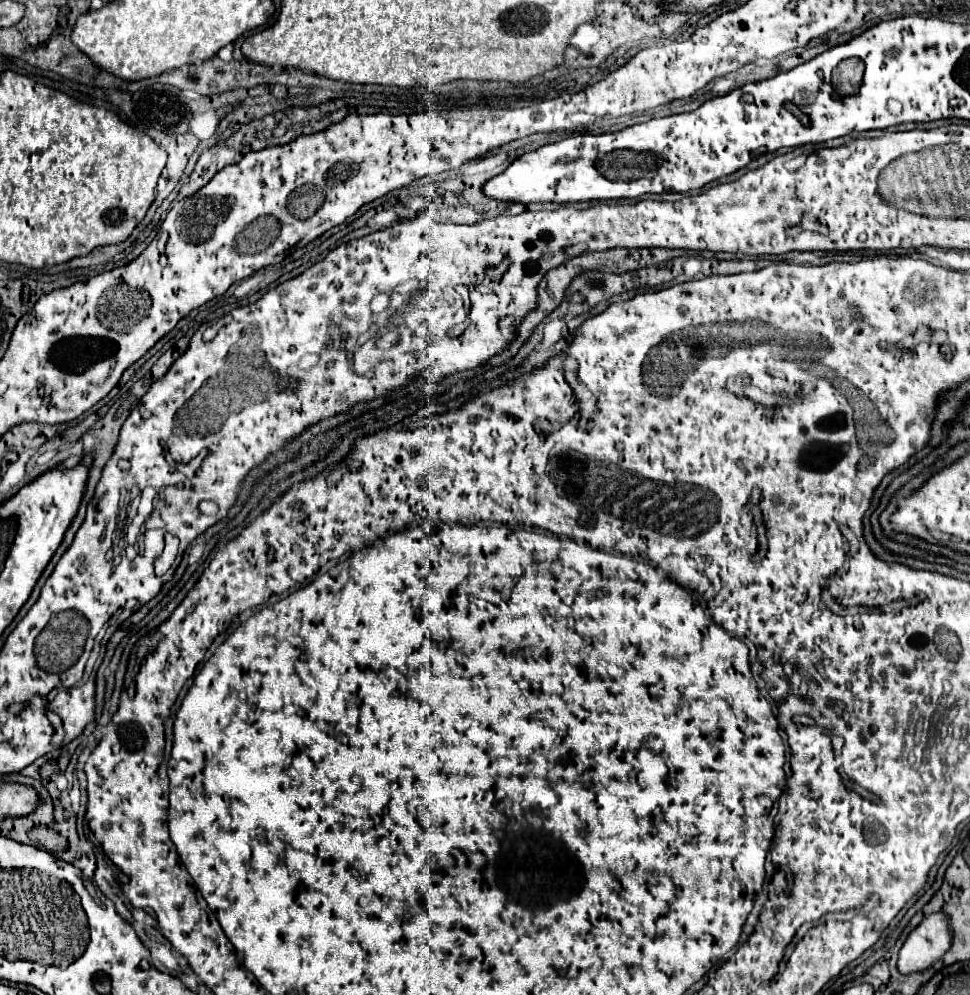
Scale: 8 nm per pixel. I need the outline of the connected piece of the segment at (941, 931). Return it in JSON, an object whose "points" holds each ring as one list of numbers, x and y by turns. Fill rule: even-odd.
{"points":[[946,912,928,914,918,924,900,948,896,968,900,974,914,974,930,970,938,964,952,946,950,916]]}

